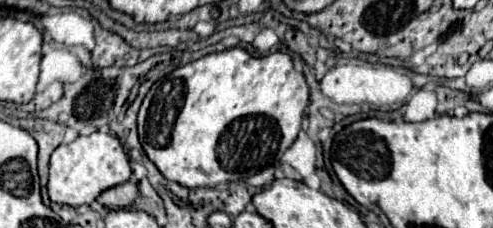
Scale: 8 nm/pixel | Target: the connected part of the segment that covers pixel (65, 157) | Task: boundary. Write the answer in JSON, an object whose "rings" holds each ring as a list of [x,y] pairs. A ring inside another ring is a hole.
{"rings":[[[95,131],[87,137],[77,137],[67,145],[59,145],[51,153],[47,191],[53,203],[79,207],[93,203],[99,197],[99,193],[119,183],[125,183],[129,177],[131,177],[129,157],[123,151],[119,139],[115,135]]]}

